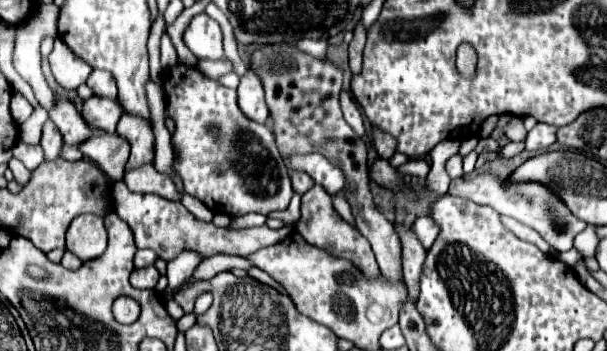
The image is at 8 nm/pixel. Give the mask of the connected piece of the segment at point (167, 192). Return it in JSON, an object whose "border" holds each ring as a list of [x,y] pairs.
{"border":[[[143,164],[139,168],[125,172],[123,180],[129,186],[129,190],[133,190],[133,192],[153,192],[167,200],[179,200],[179,192],[177,192],[175,184],[149,164]]]}

